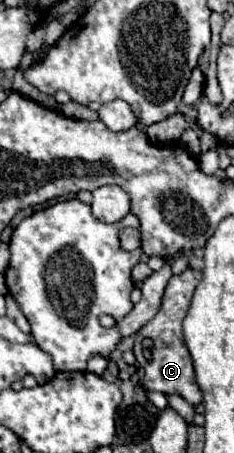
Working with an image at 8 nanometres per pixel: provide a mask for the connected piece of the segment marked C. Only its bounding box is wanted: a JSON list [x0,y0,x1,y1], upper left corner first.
[133,267,203,405]

